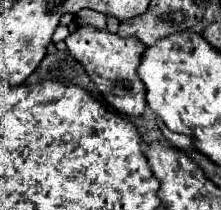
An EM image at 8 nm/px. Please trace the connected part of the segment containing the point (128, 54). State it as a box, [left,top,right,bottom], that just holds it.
[66,25,146,115]

